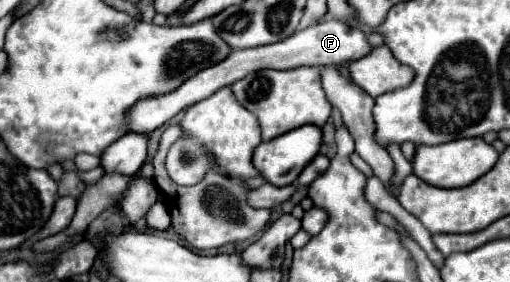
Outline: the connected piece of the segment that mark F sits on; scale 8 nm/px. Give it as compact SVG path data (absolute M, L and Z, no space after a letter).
M325 19L325 21L321 21L313 27L297 31L295 35L287 37L285 41L279 41L279 43L273 43L273 45L267 45L267 47L231 51L227 55L227 59L199 71L199 75L187 79L177 91L139 101L127 113L129 131L151 133L157 127L165 125L169 119L173 119L179 111L195 105L197 101L207 99L209 95L213 95L221 87L227 87L227 85L243 79L251 71L259 71L259 69L295 69L295 67L301 67L301 65L341 65L345 61L357 61L357 59L369 55L371 51L373 51L373 47L369 45L367 35L361 29L349 27L349 25L345 25L341 21L335 21L335 19Z

